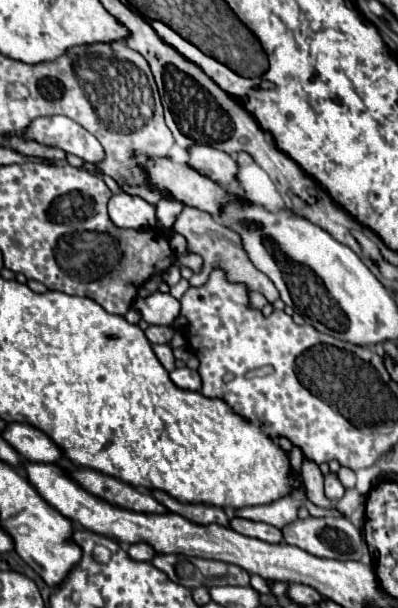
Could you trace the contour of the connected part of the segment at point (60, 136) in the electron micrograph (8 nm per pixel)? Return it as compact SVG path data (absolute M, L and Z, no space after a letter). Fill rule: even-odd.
M62 115L34 119L32 125L26 129L26 135L30 139L38 139L40 143L60 147L66 153L86 157L86 161L92 163L98 163L104 157L104 149L98 139L90 137L90 133L82 125Z

